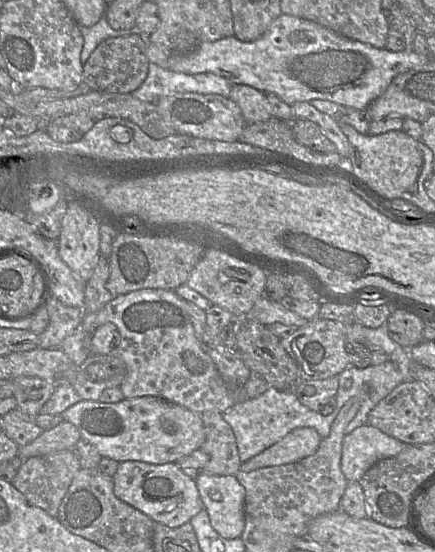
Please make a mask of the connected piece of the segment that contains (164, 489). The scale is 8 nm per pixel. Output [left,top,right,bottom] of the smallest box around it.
[114,461,203,528]

